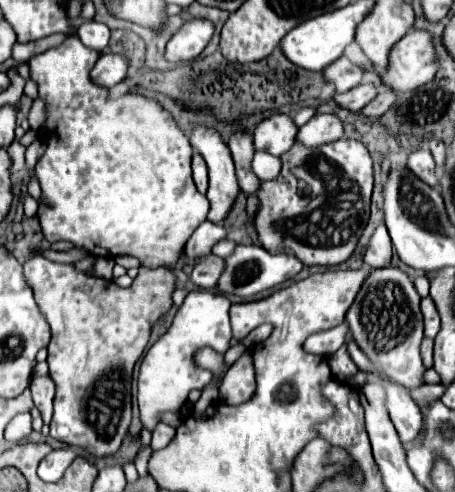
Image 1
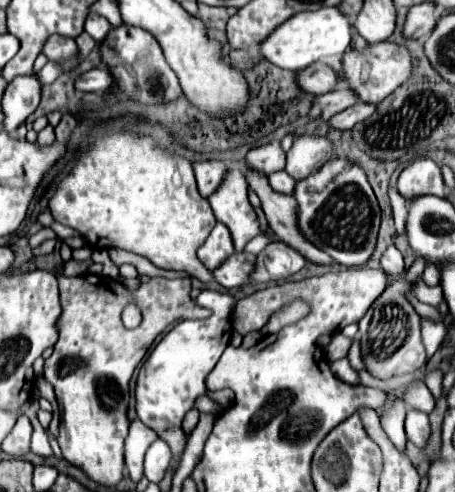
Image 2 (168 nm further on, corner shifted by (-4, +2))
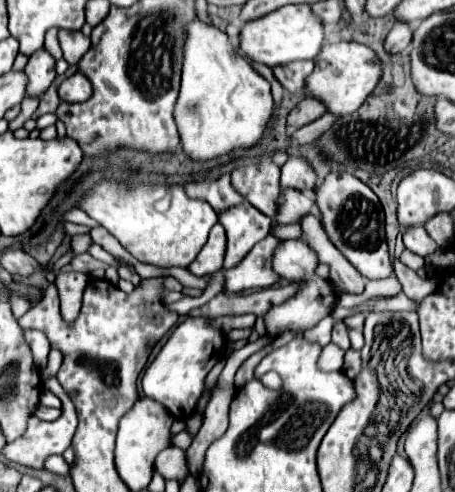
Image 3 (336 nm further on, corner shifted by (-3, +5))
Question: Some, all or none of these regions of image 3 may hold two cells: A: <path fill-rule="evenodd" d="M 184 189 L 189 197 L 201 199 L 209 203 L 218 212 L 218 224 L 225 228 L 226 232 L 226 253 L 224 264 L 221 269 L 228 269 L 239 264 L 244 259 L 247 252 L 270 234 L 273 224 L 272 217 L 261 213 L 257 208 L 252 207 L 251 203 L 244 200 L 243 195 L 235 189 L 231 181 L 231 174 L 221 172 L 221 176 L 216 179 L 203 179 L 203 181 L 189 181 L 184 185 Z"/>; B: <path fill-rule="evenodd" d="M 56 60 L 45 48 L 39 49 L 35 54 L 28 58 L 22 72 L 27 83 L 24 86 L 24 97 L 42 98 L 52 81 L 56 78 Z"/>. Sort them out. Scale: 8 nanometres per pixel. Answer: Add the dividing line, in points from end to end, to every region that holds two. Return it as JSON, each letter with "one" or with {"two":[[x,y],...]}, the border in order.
{"A":{"two":[[243,199],[236,205],[217,211]]},"B":"one"}

